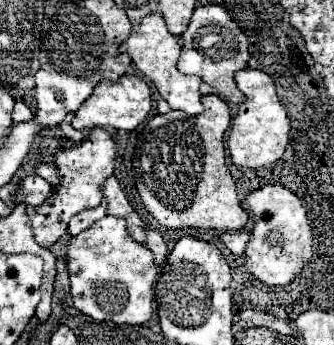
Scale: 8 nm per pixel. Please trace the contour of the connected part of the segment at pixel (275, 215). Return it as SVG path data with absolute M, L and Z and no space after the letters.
M265 184L247 194L245 202L253 218L251 238L243 252L247 270L265 284L285 284L293 280L295 272L311 260L313 250L309 216L301 198L297 198L297 194L287 190L283 184Z

